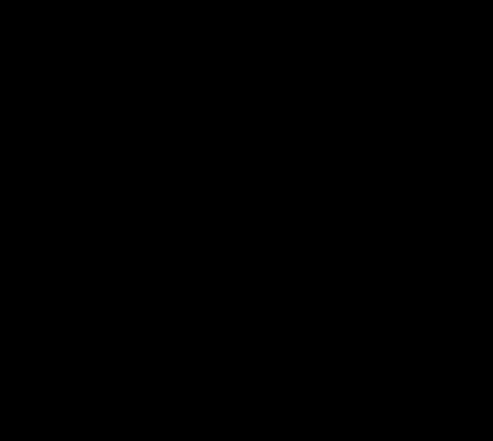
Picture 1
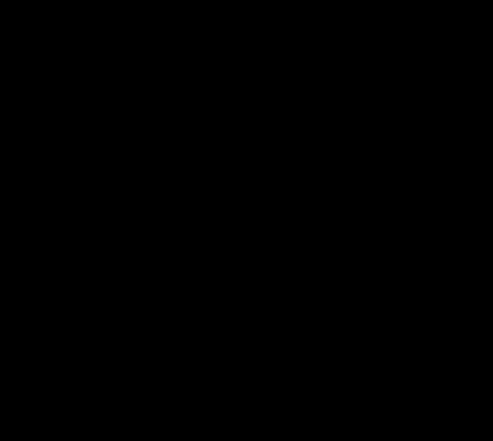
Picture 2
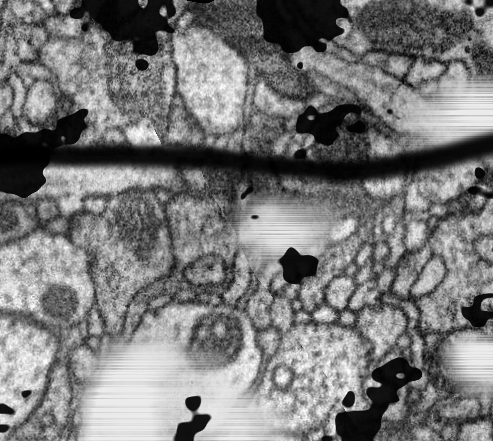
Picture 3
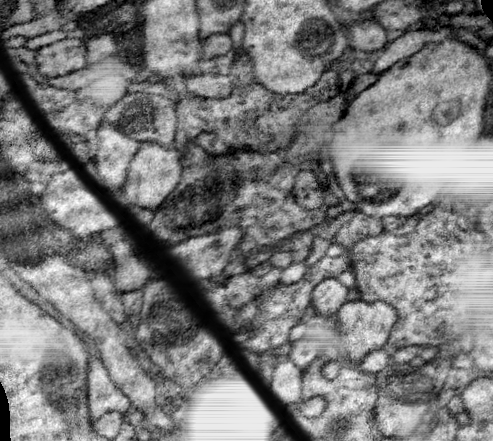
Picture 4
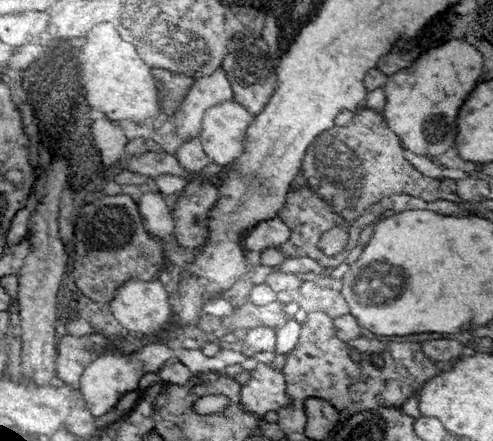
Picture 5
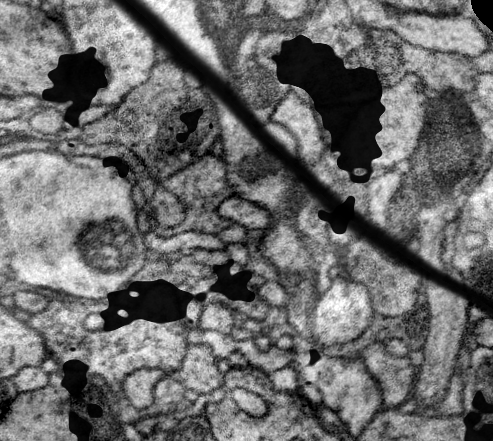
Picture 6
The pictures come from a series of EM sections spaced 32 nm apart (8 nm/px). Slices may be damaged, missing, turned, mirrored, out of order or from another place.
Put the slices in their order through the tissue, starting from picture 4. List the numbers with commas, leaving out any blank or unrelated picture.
4, 3, 6, 5

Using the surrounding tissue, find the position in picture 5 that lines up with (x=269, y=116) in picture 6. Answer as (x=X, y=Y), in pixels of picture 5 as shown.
(x=235, y=94)

